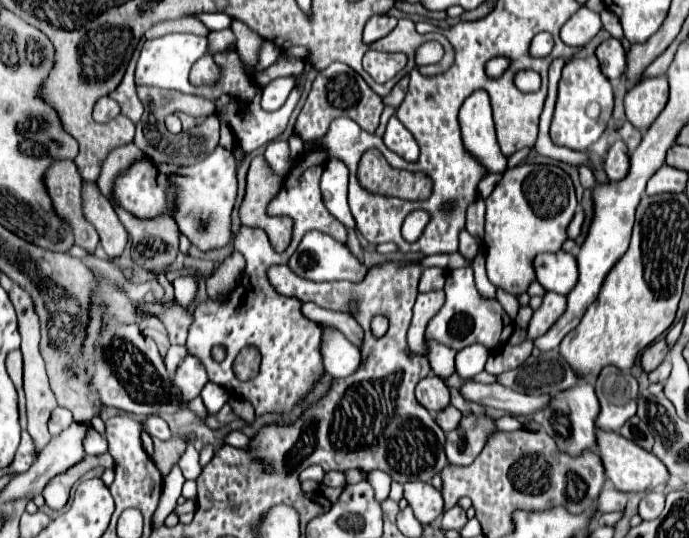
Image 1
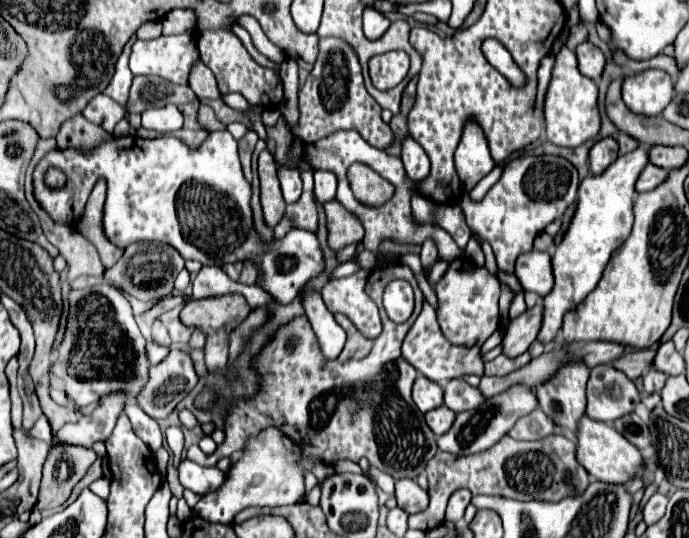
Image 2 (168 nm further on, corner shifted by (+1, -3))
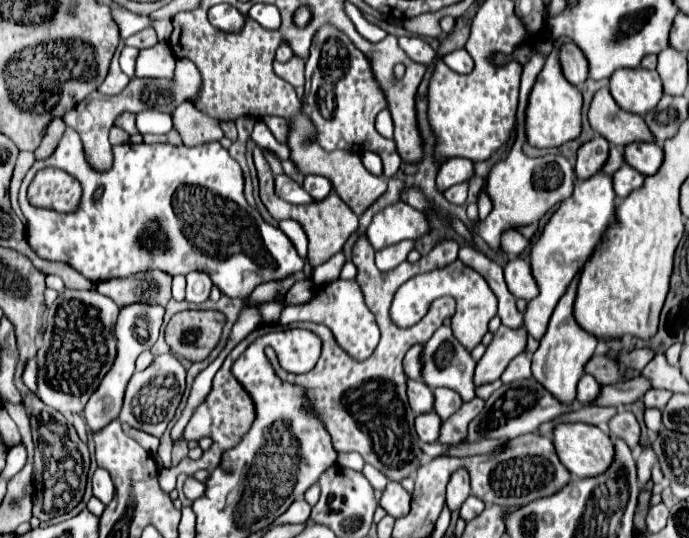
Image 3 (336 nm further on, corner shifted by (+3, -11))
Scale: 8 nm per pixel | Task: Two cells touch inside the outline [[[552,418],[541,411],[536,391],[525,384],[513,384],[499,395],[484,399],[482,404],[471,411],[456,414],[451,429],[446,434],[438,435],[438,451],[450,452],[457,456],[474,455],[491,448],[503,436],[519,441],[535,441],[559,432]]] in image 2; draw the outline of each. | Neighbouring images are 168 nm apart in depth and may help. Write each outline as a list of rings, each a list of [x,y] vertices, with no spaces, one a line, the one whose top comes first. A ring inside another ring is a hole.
[[[513,384],[501,394],[484,399],[477,408],[456,414],[451,429],[446,434],[436,437],[438,451],[450,452],[457,456],[484,452],[502,439],[503,436],[506,436],[519,418],[531,414],[537,407],[539,407],[539,402],[535,390],[525,384]]]
[[[537,407],[531,414],[519,418],[506,436],[519,441],[535,441],[559,430],[552,418],[546,416],[545,412],[541,411],[541,407]]]

